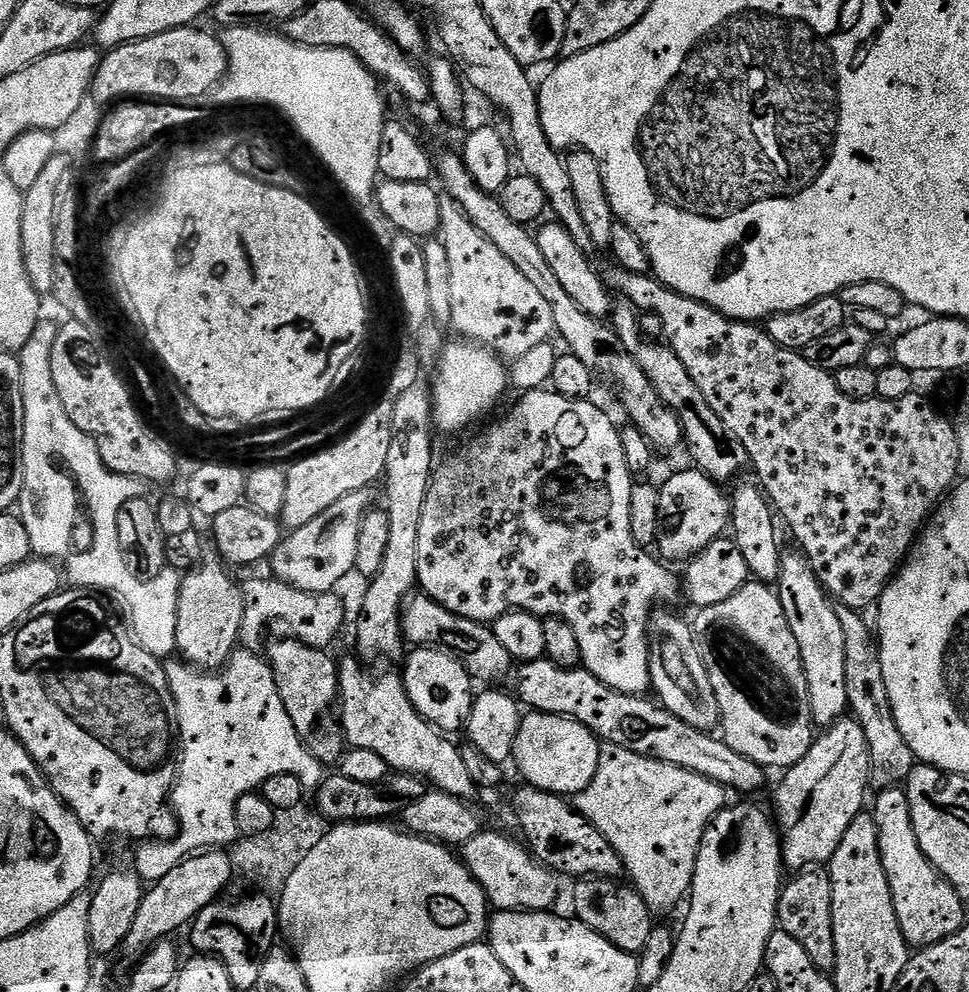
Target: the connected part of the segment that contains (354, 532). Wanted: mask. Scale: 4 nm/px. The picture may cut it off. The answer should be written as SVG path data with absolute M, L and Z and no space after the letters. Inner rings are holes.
M365 490L346 494L346 498L338 498L330 510L318 514L314 522L306 522L306 526L293 528L281 539L280 544L274 550L270 558L270 565L277 580L292 584L298 590L315 593L331 592L336 588L335 584L340 584L348 575L356 572L356 559L358 558L358 534L362 530L364 516L373 507L371 491Z

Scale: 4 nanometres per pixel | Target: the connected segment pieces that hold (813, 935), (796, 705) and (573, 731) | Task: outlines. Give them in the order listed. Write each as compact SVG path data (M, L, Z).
M823 867L795 873L792 881L785 883L780 890L776 922L779 931L790 934L806 950L810 962L818 966L818 970L832 974L836 970L834 954L834 886L830 886L830 878Z
M749 582L742 586L742 590L738 590L738 594L726 598L726 602L718 602L718 606L699 609L698 615L700 617L694 620L696 643L700 645L700 653L704 656L706 670L710 674L710 686L714 686L714 694L718 694L722 739L728 743L730 750L742 754L742 758L750 758L750 762L760 764L766 770L772 770L772 768L787 770L798 762L802 762L802 758L806 758L814 739L814 725L810 714L810 694L806 686L806 670L802 666L802 653L799 652L798 641L794 639L794 634L790 630L790 622L786 622L786 610L782 610L779 591L764 582Z
M532 710L520 721L514 764L520 767L529 785L539 786L555 796L574 798L586 790L590 782L594 782L601 747L601 741L590 730L586 730L586 726L565 716L548 716Z

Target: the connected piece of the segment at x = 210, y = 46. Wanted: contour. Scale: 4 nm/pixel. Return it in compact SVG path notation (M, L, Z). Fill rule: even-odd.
M200 26L175 28L162 34L154 34L150 38L107 49L101 55L100 64L92 75L90 95L103 106L125 98L151 98L156 102L196 102L199 96L206 95L208 91L209 95L219 85L225 71L224 43L220 41L219 35L211 36L210 33L203 32Z

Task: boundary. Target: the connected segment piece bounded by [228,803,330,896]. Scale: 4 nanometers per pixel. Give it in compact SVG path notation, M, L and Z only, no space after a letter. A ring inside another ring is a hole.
M307 803L290 807L288 810L276 811L275 828L262 836L239 837L231 845L228 853L232 867L237 873L256 874L260 872L263 882L270 888L269 893L279 896L284 892L291 874L294 874L306 855L310 854L319 842L322 842L329 827L329 821Z

